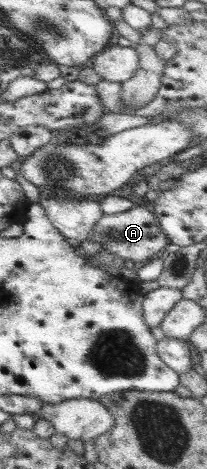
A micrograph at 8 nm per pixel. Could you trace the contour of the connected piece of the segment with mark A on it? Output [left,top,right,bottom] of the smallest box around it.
[87,205,169,263]

